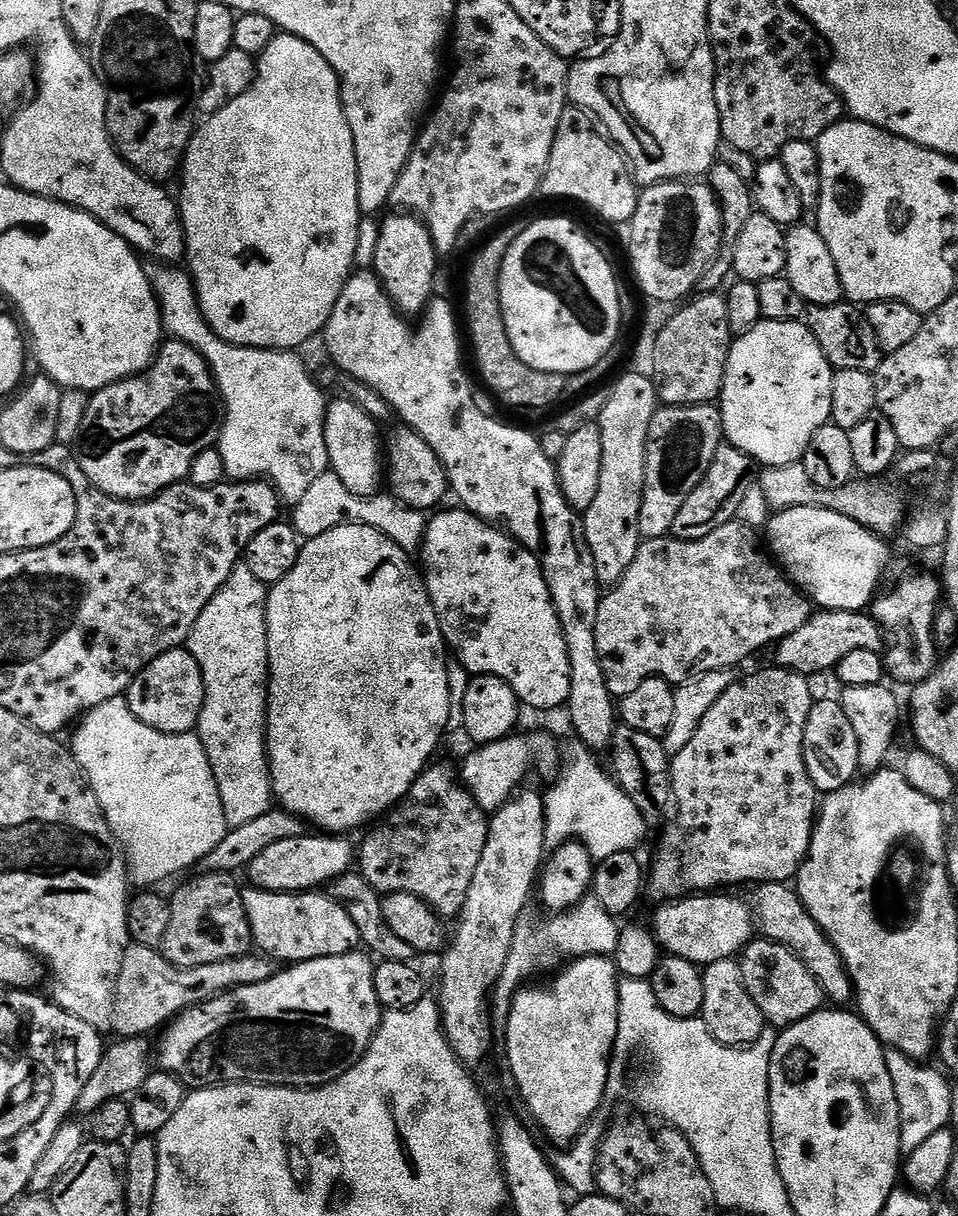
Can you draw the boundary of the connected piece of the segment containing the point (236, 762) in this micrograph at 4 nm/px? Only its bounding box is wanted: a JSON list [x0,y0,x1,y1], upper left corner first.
[186,562,274,828]

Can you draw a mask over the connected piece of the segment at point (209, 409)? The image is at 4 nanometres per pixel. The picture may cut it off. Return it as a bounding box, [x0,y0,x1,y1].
[74,338,222,502]

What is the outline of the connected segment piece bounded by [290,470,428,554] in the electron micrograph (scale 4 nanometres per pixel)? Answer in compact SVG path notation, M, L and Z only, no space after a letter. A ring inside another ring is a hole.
M331 470L322 474L310 485L310 490L302 494L302 498L291 509L290 523L305 541L318 538L318 534L326 534L326 530L334 530L343 524L365 524L390 538L403 552L416 554L424 543L424 532L428 529L425 513L416 508L406 506L391 494L374 496L355 496L346 490L342 478ZM384 495L384 496L383 496Z

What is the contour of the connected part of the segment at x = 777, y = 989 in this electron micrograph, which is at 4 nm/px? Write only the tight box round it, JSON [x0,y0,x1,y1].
[738,938,826,1030]

